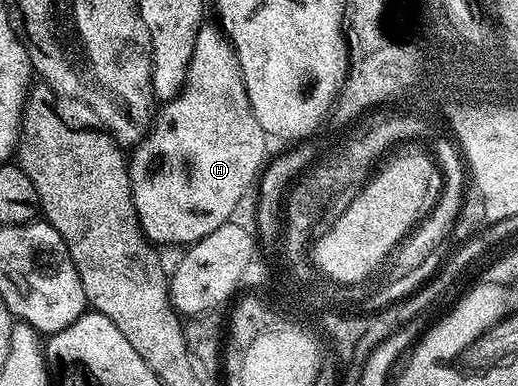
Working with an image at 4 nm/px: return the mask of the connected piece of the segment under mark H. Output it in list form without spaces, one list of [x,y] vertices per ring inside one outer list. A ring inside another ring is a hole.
[[[211,20],[204,21],[197,32],[197,44],[193,44],[193,60],[189,62],[189,72],[187,80],[179,91],[178,96],[172,102],[166,103],[156,113],[153,119],[153,125],[146,138],[134,147],[133,153],[129,158],[129,169],[131,171],[131,195],[133,196],[133,204],[137,212],[137,220],[143,229],[143,235],[153,244],[163,246],[175,246],[178,242],[182,244],[190,244],[199,242],[205,236],[209,236],[209,232],[213,232],[217,228],[221,228],[230,220],[231,206],[239,197],[240,190],[246,185],[248,178],[251,178],[253,169],[260,169],[265,162],[266,152],[262,149],[262,143],[267,139],[267,135],[261,128],[261,124],[257,124],[257,116],[253,116],[253,108],[249,104],[249,96],[247,89],[243,83],[243,73],[239,67],[239,61],[235,55],[235,49],[231,47],[231,40],[227,37],[222,25],[211,23]]]

